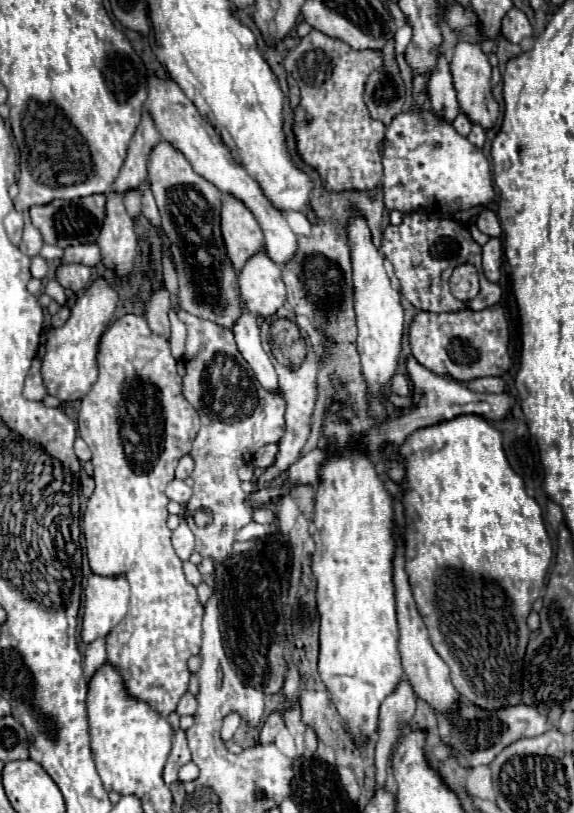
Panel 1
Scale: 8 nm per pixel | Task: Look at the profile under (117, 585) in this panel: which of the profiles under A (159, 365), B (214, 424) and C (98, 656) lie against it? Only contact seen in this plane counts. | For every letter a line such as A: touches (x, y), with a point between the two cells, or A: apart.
A: touches (129, 594)
B: apart
C: touches (95, 639)

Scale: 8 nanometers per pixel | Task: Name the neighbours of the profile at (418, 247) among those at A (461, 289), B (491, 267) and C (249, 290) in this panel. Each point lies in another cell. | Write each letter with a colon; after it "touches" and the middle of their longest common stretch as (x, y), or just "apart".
A: touches (477, 276)
B: touches (483, 271)
C: apart

